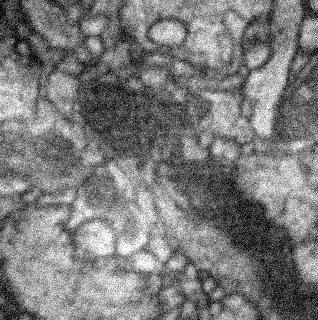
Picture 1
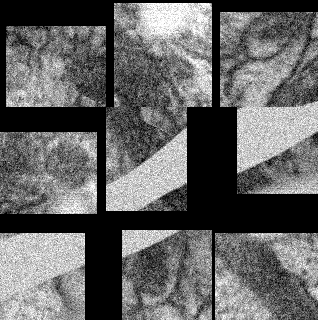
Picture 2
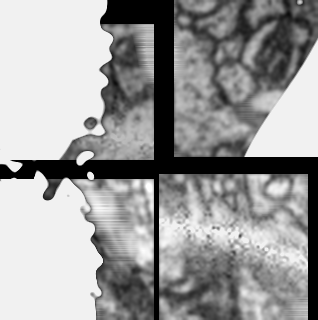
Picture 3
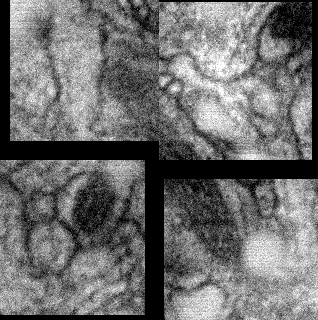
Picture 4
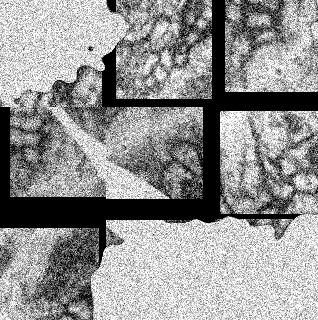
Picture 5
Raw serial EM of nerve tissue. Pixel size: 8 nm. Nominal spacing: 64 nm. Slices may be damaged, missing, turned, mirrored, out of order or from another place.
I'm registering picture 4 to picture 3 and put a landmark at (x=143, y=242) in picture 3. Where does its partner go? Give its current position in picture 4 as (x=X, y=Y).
(x=268, y=223)

